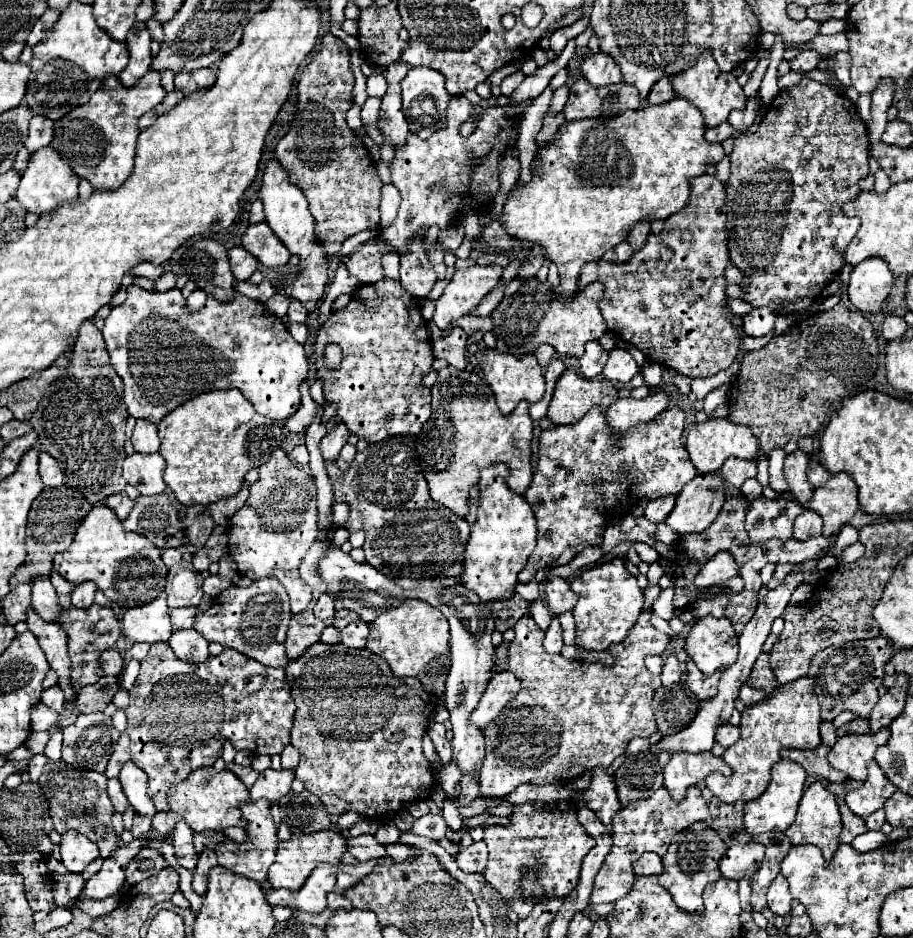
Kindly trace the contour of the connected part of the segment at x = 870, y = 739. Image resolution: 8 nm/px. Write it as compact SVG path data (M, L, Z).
M881 729L879 733L867 733L867 735L843 735L837 739L837 743L831 747L827 761L831 767L847 773L851 779L865 781L867 777L867 761L875 757L877 747L885 745L889 741L889 729Z

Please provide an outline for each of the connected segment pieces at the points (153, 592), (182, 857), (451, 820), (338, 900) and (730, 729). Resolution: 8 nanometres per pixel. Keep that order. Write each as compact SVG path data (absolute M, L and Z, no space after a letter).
M97 505L89 515L85 515L83 523L75 531L71 547L55 555L53 569L73 585L93 581L107 599L121 603L123 609L153 601L165 589L167 579L167 567L159 557L159 549L147 537L127 533L107 505Z
M179 821L173 831L173 847L175 847L175 857L177 865L185 869L193 869L197 865L197 855L193 849L193 831L187 827L187 823Z
M447 803L447 805L445 805L445 809L443 809L441 813L443 813L443 817L445 817L447 825L449 825L453 831L461 831L461 829L463 829L463 819L461 819L461 817L459 817L459 813L455 811L455 805Z
M331 893L329 897L327 897L327 901L329 901L329 907L335 911L335 909L345 909L345 911L351 911L353 909L353 905L343 897L343 895L335 895L335 893Z
M721 725L715 733L715 741L719 741L723 747L729 747L733 745L735 741L739 739L739 727L733 727L733 725Z

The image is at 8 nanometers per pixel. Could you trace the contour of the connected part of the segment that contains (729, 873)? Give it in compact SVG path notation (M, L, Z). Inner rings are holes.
M745 843L745 845L735 845L727 849L719 863L719 871L727 879L743 879L751 877L757 869L759 863L765 855L765 847L761 843Z

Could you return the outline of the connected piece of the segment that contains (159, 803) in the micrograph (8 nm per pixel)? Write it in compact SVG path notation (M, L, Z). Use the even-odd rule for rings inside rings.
M153 643L147 657L141 661L141 671L139 671L139 677L133 685L133 689L129 691L131 695L131 705L127 707L125 715L129 719L129 727L127 727L127 735L131 737L131 761L135 765L139 765L147 775L149 775L149 797L151 801L155 803L155 807L159 811L167 811L167 803L169 803L169 789L175 787L177 783L183 781L183 777L187 777L193 769L199 769L199 767L207 767L207 765L213 765L219 757L221 757L221 751L223 751L223 743L231 743L235 751L249 751L253 755L275 755L275 753L281 753L283 747L289 745L289 731L291 731L291 721L293 721L293 715L297 711L297 705L295 701L291 699L291 689L289 689L289 683L287 683L287 677L285 677L285 669L275 669L275 667L265 667L261 665L259 661L255 659L249 659L245 655L241 655L239 651L235 649L225 649L221 655L217 657L209 657L207 663L187 663L187 661L181 661L175 657L175 653L171 651L171 647L167 643Z

